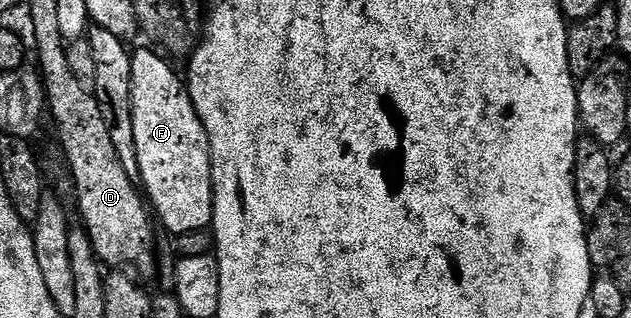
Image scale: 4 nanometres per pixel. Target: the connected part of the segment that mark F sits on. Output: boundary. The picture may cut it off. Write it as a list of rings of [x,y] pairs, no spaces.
[[[139,48],[134,49],[131,57],[136,154],[140,169],[155,168],[149,200],[161,224],[163,219],[164,226],[171,232],[195,232],[198,228],[206,229],[213,214],[215,186],[211,178],[211,141],[184,77],[178,76],[166,60],[168,57],[163,56],[158,56],[151,48]]]

